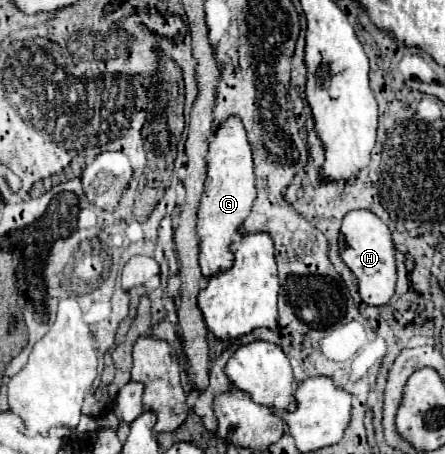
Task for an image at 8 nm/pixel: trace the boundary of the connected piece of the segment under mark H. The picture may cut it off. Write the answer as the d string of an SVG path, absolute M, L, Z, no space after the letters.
M353 210L343 218L341 234L345 238L345 248L339 254L347 268L357 278L357 290L367 306L385 306L397 282L397 268L395 268L395 246L391 240L391 230L387 224L369 210Z

